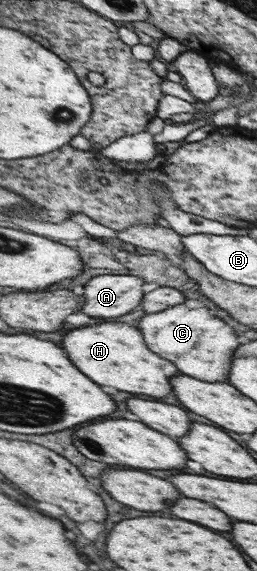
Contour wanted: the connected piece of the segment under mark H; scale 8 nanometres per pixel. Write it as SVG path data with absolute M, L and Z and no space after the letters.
M102 322L94 326L74 328L66 336L62 336L62 348L72 356L72 362L80 372L86 376L92 376L96 384L100 386L112 386L120 392L132 392L132 394L148 394L148 396L170 396L172 388L168 378L178 376L178 368L150 352L144 344L142 334L122 322Z

